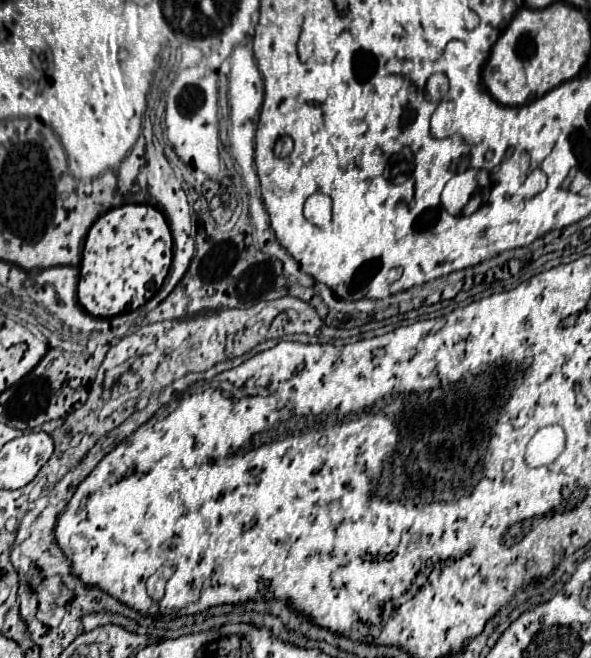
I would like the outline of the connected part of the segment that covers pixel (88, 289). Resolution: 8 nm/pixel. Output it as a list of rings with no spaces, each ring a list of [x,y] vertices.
[[[124,204],[112,208],[102,214],[86,234],[78,280],[78,302],[86,312],[100,318],[132,312],[158,292],[168,276],[170,264],[172,234],[160,210],[148,204]]]

